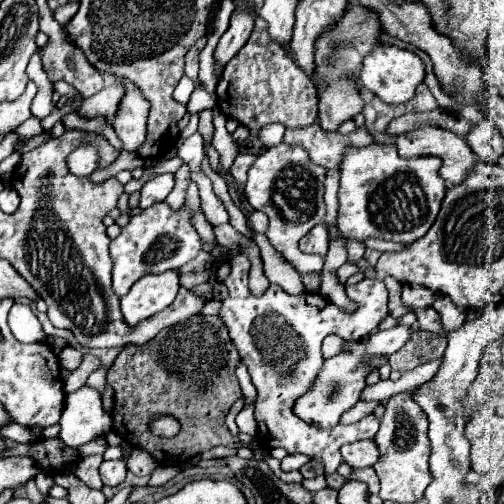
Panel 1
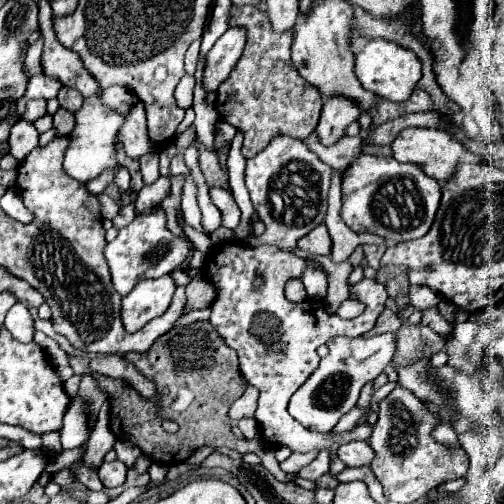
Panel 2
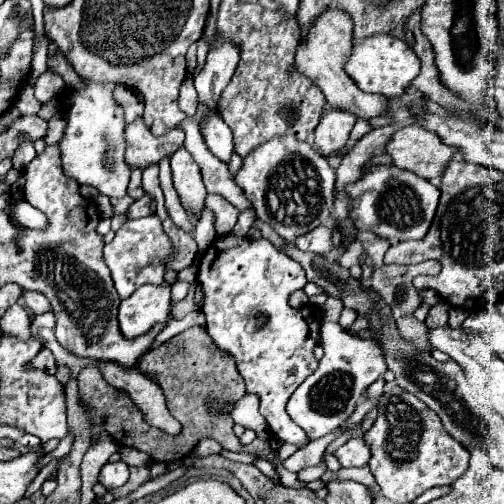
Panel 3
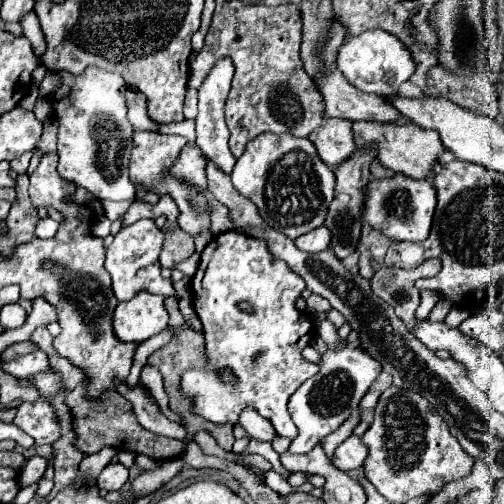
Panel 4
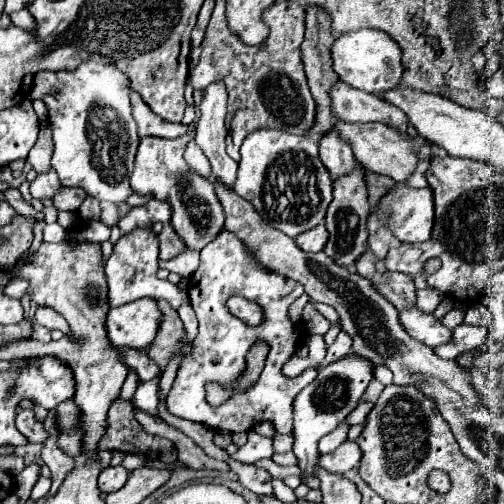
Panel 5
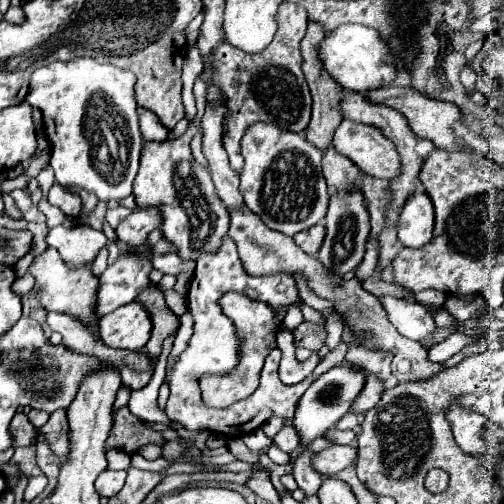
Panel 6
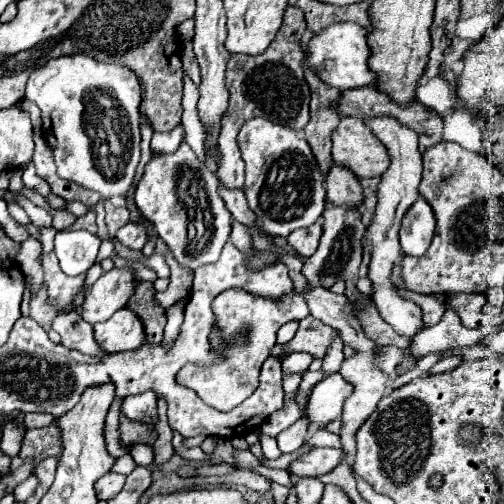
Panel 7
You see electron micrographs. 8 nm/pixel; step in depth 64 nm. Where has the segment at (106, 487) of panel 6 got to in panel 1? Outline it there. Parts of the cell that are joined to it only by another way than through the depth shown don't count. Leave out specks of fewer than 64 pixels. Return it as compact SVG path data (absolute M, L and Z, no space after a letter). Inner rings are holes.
M104 460L100 466L102 482L108 486L118 486L126 476L126 462L120 460Z

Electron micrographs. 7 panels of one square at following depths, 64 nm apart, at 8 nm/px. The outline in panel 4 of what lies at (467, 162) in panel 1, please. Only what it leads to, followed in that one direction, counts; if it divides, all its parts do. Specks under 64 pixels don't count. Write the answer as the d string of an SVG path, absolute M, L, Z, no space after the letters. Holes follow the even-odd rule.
M354 122L354 144L356 148L362 148L364 144L376 144L378 146L378 158L384 166L388 166L394 172L402 172L406 176L412 176L416 180L434 176L434 168L438 164L440 154L444 152L442 142L436 132L424 130L416 124L380 124L380 122Z

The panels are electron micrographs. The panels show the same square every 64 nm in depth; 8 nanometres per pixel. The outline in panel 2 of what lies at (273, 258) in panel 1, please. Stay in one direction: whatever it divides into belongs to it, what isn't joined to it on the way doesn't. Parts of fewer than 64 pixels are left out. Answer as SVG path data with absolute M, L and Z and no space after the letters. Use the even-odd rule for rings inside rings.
M291 279L285 287L285 295L292 302L302 302L307 293L301 279Z

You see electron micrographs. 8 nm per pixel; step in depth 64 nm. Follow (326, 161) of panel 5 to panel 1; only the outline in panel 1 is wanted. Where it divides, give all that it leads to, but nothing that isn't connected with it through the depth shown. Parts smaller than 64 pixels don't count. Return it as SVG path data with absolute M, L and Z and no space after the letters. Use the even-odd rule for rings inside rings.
M348 4L348 12L344 12L344 16L340 16L336 24L330 24L328 28L324 28L324 32L316 38L314 72L316 76L320 76L320 80L324 78L328 80L328 84L324 84L324 88L318 90L318 96L320 96L318 118L320 118L320 126L326 132L336 130L338 124L342 124L344 120L350 120L362 110L364 98L362 98L362 86L358 76L360 76L364 56L368 56L372 48L382 44L380 32L384 32L384 28L376 12L368 12L368 8L356 8L356 4Z

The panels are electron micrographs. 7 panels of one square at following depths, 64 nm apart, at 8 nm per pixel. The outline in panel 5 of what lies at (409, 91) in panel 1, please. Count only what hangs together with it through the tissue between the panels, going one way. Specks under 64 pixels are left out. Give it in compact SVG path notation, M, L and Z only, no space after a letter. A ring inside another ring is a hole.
M380 30L346 32L338 36L332 44L332 60L340 80L370 94L382 94L382 92L394 90L406 72L402 64L400 46L386 32L380 32Z

